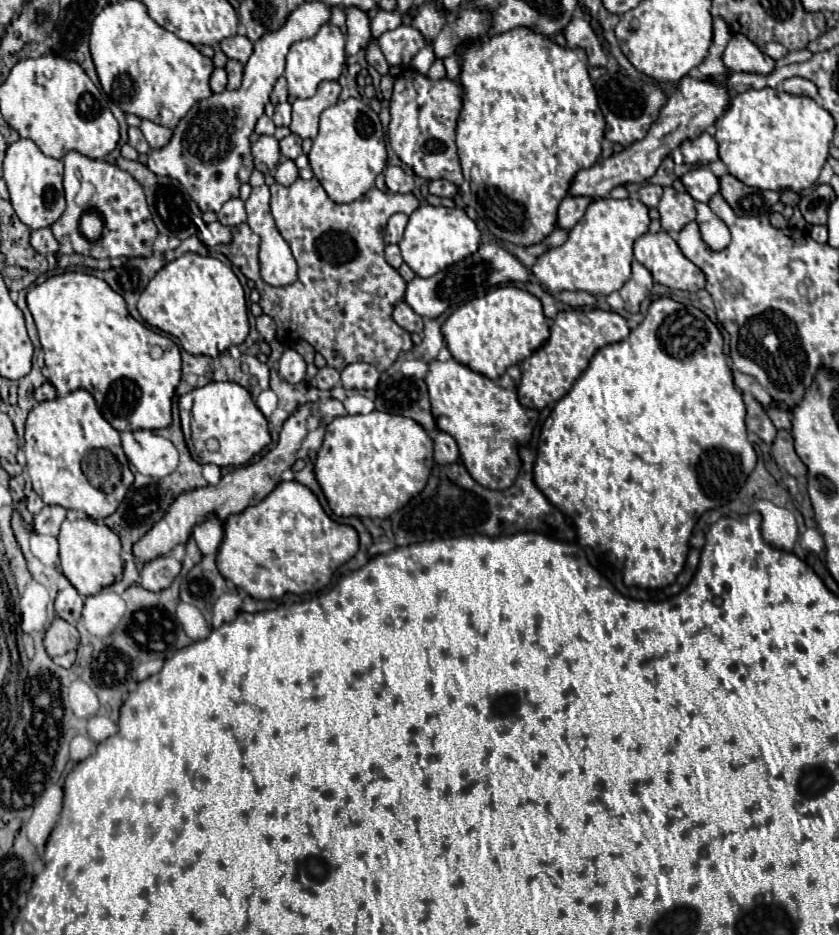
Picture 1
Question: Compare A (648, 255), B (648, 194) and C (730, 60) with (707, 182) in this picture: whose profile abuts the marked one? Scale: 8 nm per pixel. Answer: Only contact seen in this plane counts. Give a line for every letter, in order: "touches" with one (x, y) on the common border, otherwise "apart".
A: apart
B: apart
C: apart

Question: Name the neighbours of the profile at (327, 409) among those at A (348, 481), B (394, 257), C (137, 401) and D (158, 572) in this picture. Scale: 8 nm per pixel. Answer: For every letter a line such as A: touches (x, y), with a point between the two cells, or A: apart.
A: touches (327, 425)
B: apart
C: apart
D: touches (153, 559)

